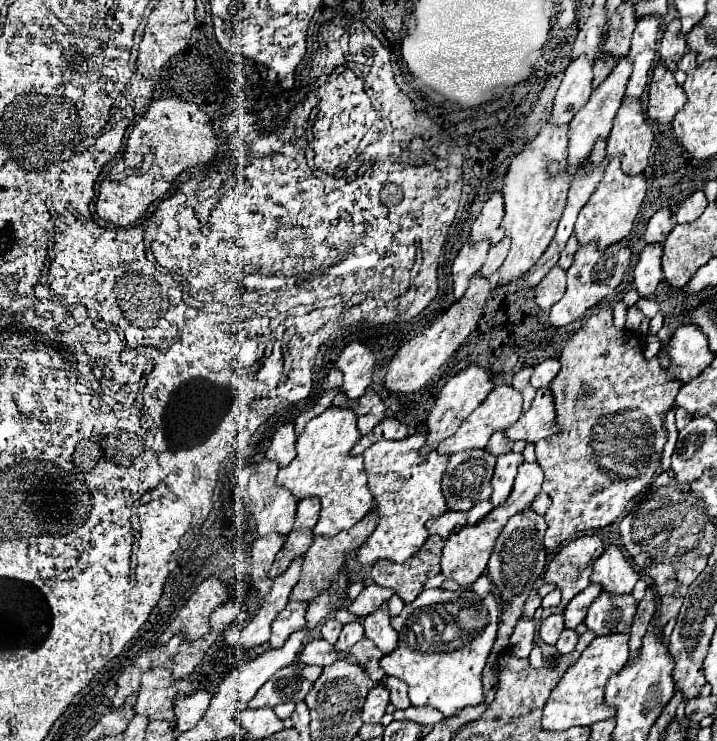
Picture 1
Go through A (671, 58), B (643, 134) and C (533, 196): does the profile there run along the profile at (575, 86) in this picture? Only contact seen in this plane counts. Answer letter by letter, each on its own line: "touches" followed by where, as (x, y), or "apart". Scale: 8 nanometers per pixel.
A: apart
B: apart
C: touches (557, 123)

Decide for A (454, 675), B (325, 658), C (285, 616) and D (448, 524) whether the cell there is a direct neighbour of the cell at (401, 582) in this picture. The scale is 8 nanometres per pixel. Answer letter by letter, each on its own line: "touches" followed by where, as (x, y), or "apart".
A: touches (415, 598)
B: apart
C: apart
D: touches (438, 535)

